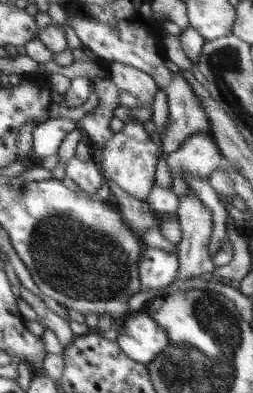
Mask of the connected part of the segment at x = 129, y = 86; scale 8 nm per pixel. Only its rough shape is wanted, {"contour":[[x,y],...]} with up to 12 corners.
{"contour":[[116,61],[107,64],[108,79],[154,107],[159,87],[149,73]]}

